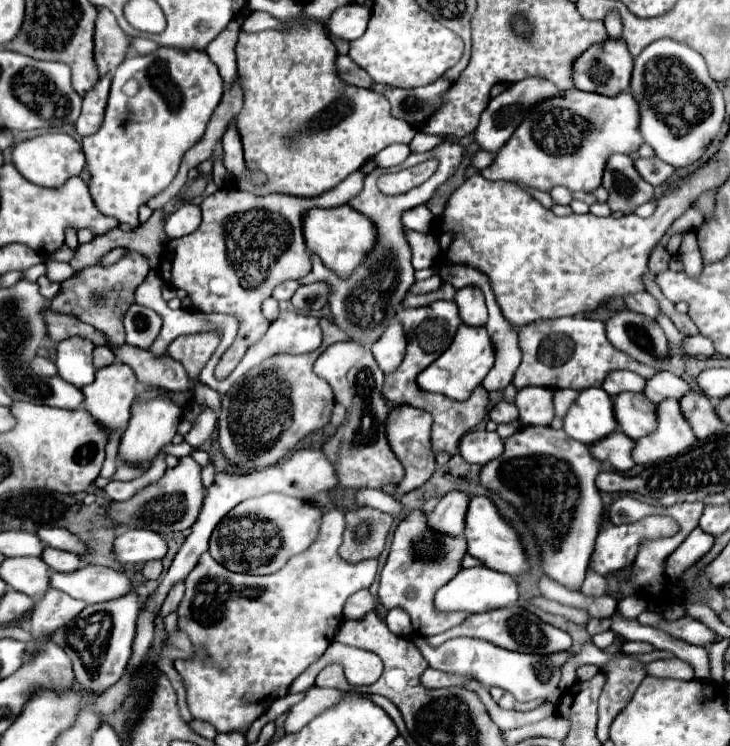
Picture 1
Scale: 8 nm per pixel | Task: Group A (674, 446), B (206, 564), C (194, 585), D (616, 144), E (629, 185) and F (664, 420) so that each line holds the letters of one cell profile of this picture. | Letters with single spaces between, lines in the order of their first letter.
A F
B C
D
E

